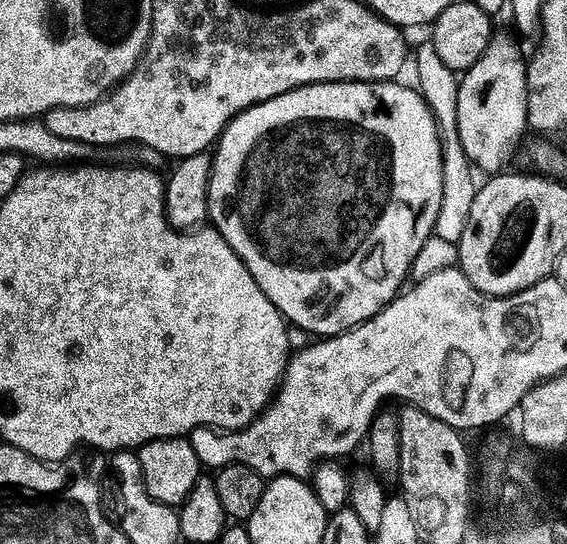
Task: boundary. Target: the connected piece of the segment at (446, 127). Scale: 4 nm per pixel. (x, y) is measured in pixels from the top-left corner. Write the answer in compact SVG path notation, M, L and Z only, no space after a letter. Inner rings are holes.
M425 40L417 52L417 72L419 74L419 90L434 113L439 125L440 137L443 140L443 196L441 214L435 226L436 237L458 245L468 224L473 202L478 194L478 181L475 182L474 167L466 156L460 136L458 122L458 94L460 81L443 60L439 58L436 46L431 40Z

